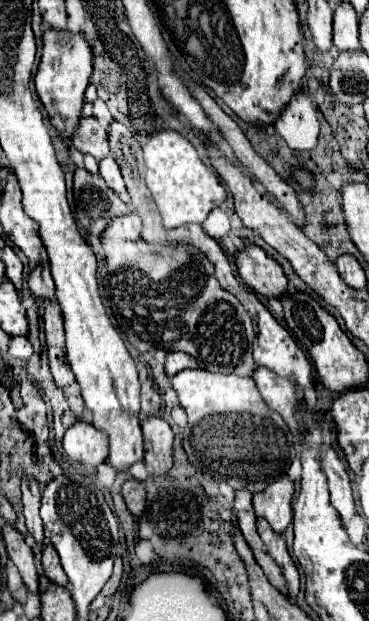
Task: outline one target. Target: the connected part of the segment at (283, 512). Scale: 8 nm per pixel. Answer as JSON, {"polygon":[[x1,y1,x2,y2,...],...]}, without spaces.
{"polygon":[[282,476,268,484,268,488,264,488,262,492,256,492,252,498,256,514,266,518,278,534,282,534,292,522,292,496,294,482,290,476]]}

